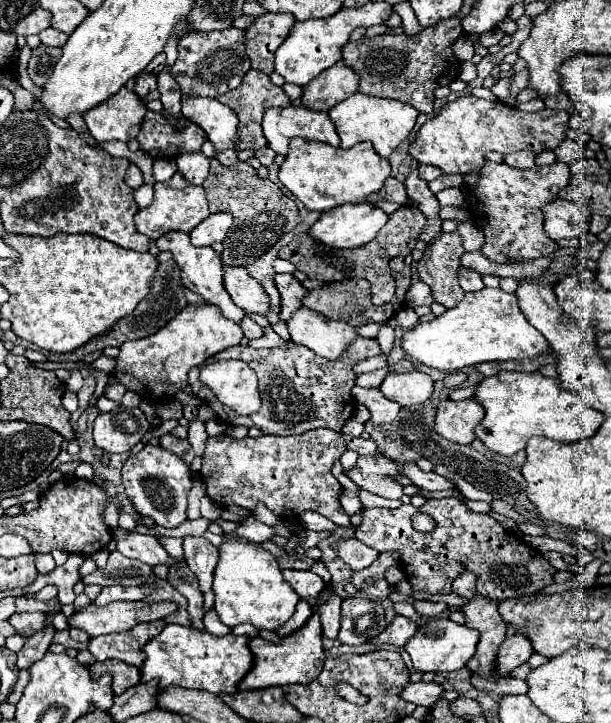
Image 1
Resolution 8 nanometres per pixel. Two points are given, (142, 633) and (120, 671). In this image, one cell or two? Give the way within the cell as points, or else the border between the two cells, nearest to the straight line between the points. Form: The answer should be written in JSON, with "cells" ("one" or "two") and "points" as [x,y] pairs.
{"cells":"two","points":[[96,662],[104,662],[105,660],[121,660],[122,662],[129,664],[130,666],[136,666],[140,671]]}

